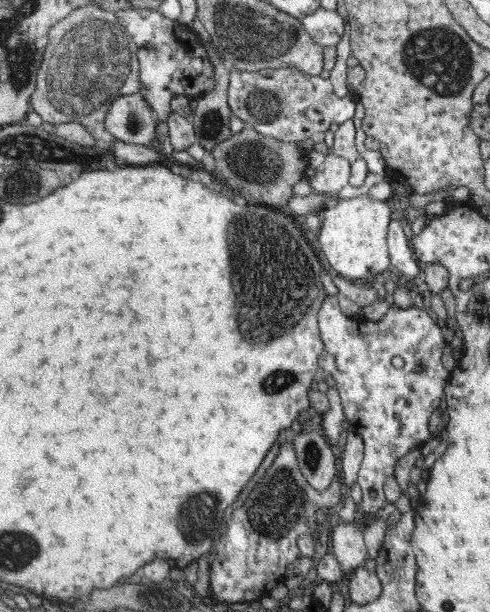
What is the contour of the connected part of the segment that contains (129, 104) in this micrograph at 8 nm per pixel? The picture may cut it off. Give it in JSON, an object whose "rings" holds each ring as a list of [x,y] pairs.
{"rings":[[[140,91],[118,96],[104,116],[106,131],[115,139],[145,146],[156,146],[160,142],[156,134],[158,118]]]}

